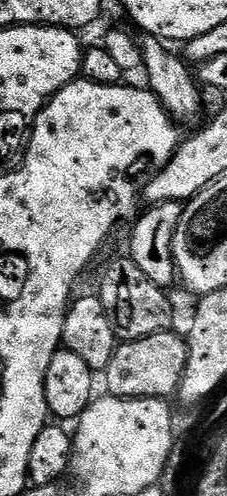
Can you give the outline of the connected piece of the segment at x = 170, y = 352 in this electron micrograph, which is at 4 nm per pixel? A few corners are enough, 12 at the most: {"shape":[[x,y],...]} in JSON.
{"shape":[[170,330],[118,343],[104,391],[131,400],[180,389],[189,345]]}

